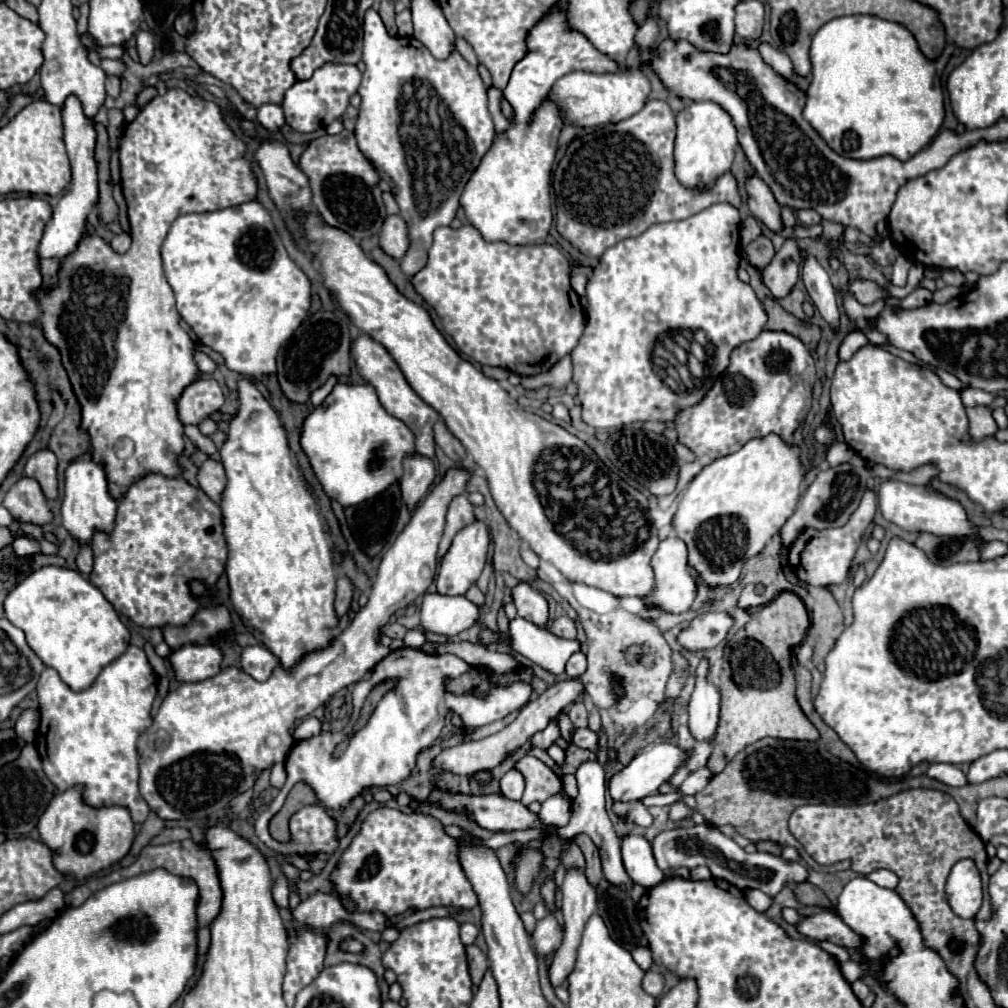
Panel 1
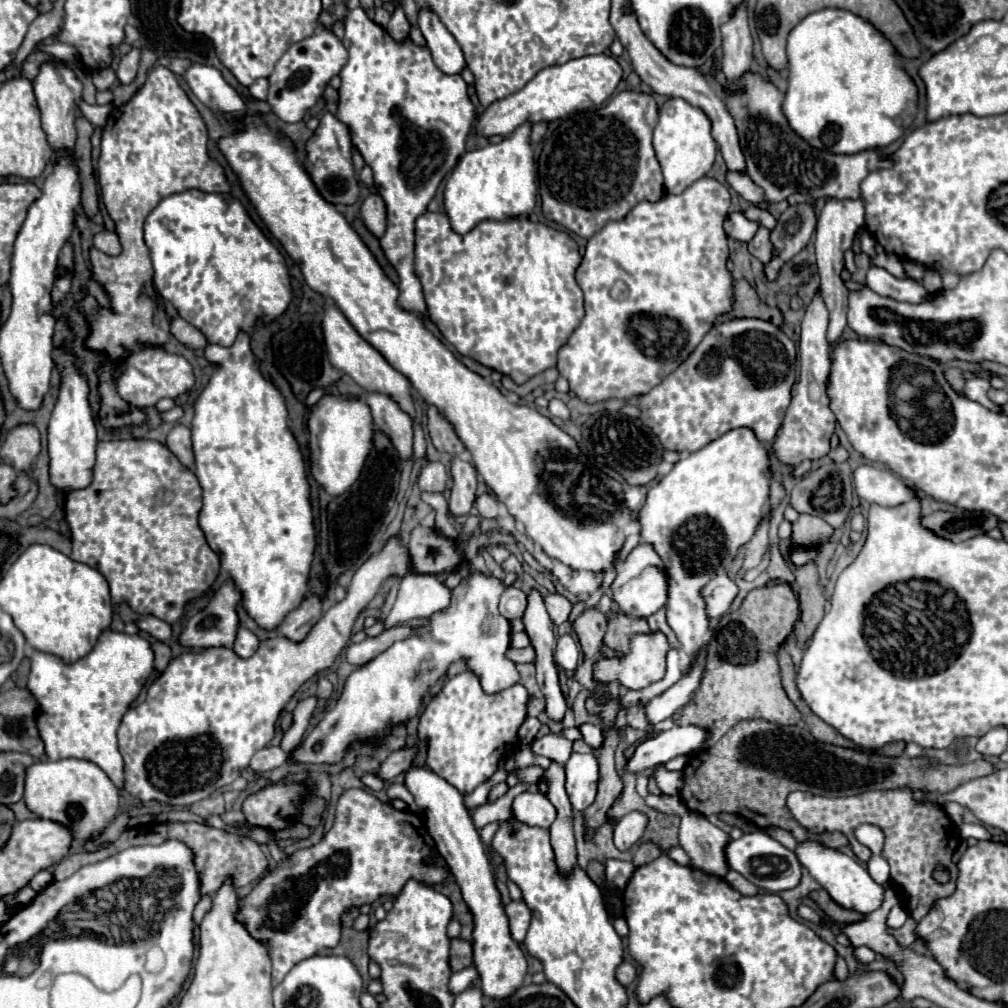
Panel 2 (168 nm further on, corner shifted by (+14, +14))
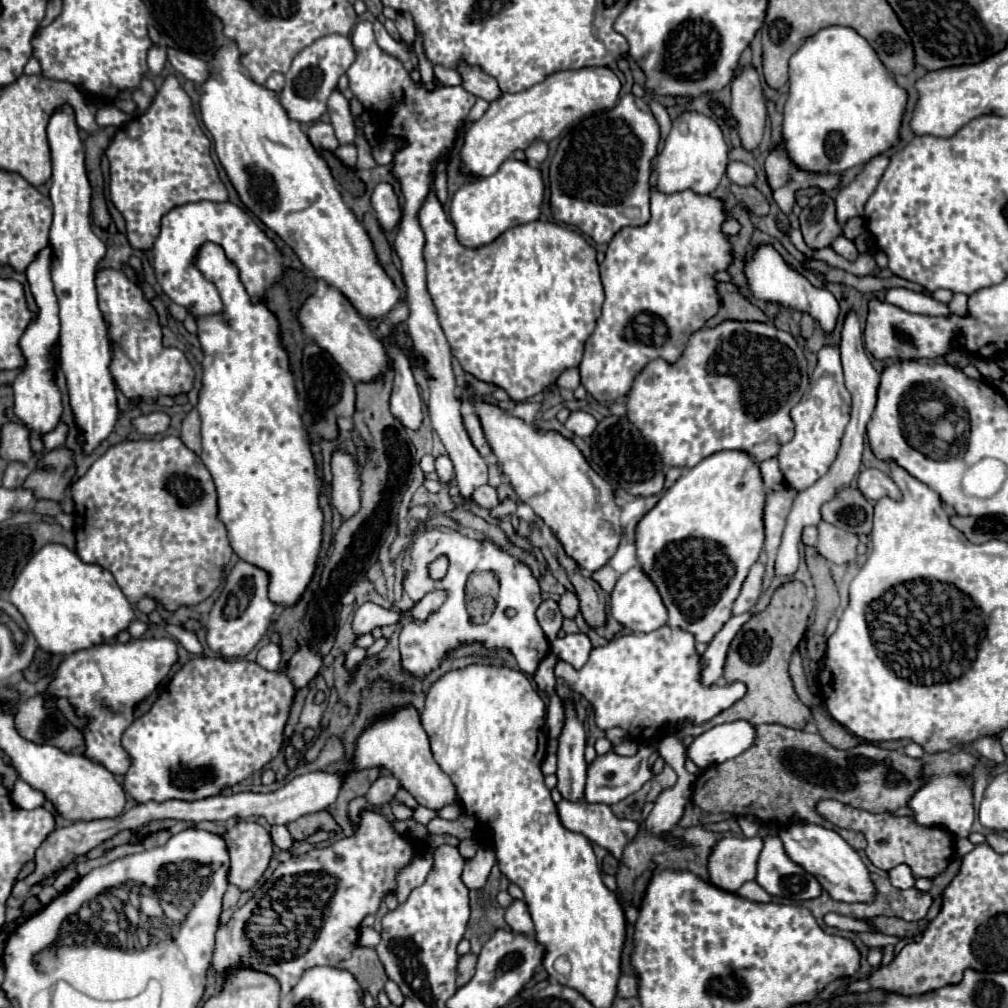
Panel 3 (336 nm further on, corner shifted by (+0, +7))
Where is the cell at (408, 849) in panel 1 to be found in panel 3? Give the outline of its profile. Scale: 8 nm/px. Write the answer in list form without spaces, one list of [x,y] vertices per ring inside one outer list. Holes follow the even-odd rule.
[[[366,811],[366,813],[362,815],[362,821],[360,821],[360,825],[358,825],[354,837],[340,839],[340,841],[336,841],[334,845],[326,847],[326,849],[312,849],[312,851],[308,851],[308,853],[304,853],[304,855],[300,855],[300,857],[290,857],[290,859],[282,861],[282,863],[276,867],[276,871],[272,873],[272,877],[262,883],[262,887],[258,889],[258,893],[256,893],[246,905],[242,905],[240,909],[236,909],[234,915],[232,915],[232,919],[230,919],[226,925],[222,925],[222,927],[218,929],[218,935],[216,935],[216,949],[214,949],[214,959],[212,959],[212,967],[214,967],[214,973],[216,973],[216,983],[218,983],[218,985],[224,983],[224,979],[226,979],[226,975],[228,975],[230,971],[236,971],[236,969],[246,967],[246,969],[254,969],[254,971],[262,971],[262,973],[266,973],[266,975],[272,975],[272,977],[280,983],[282,993],[286,995],[286,993],[298,983],[298,979],[304,975],[306,969],[312,969],[312,967],[318,967],[318,965],[336,967],[340,961],[350,959],[352,951],[354,951],[356,945],[358,945],[356,941],[358,941],[358,933],[360,933],[360,931],[358,931],[358,929],[360,929],[360,921],[362,921],[366,915],[374,915],[374,913],[378,911],[378,905],[380,905],[380,901],[384,899],[386,891],[394,891],[394,889],[396,889],[396,873],[398,873],[398,869],[402,869],[406,863],[410,863],[412,855],[414,855],[414,847],[412,847],[410,843],[406,843],[406,839],[402,839],[402,835],[392,827],[390,821],[386,821],[378,811]]]

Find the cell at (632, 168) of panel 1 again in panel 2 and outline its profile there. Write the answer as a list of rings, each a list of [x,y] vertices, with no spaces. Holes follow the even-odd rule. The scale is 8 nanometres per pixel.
[[[624,90],[616,92],[606,104],[578,112],[560,122],[552,136],[544,142],[542,154],[538,158],[540,176],[540,198],[542,214],[546,220],[556,222],[570,232],[590,238],[604,224],[612,220],[622,220],[638,202],[658,202],[664,198],[664,178],[660,164],[652,148],[652,130],[658,122],[658,106],[650,94]]]

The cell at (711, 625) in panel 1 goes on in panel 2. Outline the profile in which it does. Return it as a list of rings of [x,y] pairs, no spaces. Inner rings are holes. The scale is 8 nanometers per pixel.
[[[726,572],[718,574],[716,578],[712,578],[702,588],[702,596],[704,596],[704,602],[706,602],[708,618],[720,618],[722,614],[726,614],[736,594],[738,594],[738,588],[736,588],[734,580],[730,580],[726,576]]]

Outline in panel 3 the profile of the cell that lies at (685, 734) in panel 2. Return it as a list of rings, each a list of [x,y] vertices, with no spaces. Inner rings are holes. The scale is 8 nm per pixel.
[[[740,719],[716,725],[694,739],[694,743],[688,747],[688,757],[700,769],[706,769],[724,763],[726,759],[738,757],[742,751],[752,747],[754,739],[756,739],[756,729],[748,721]]]

